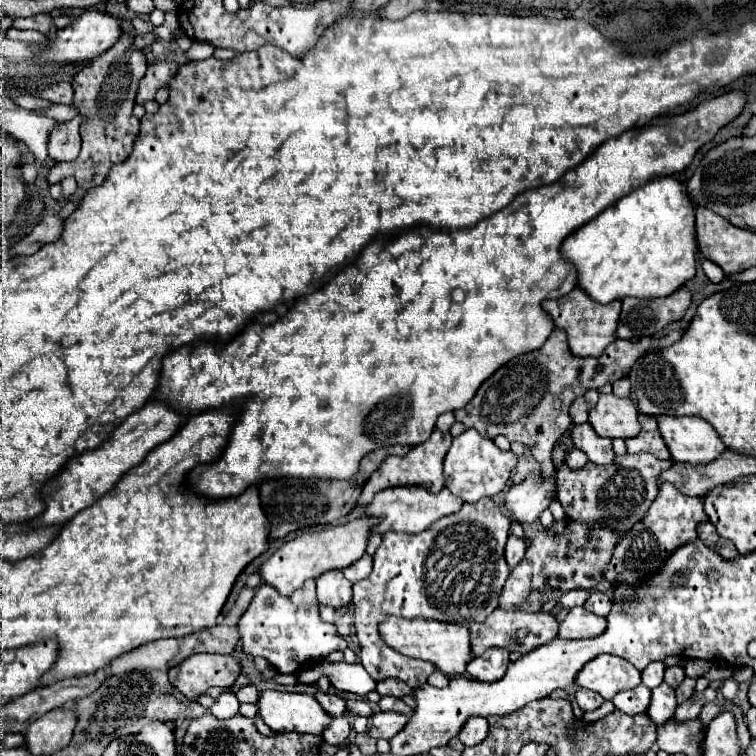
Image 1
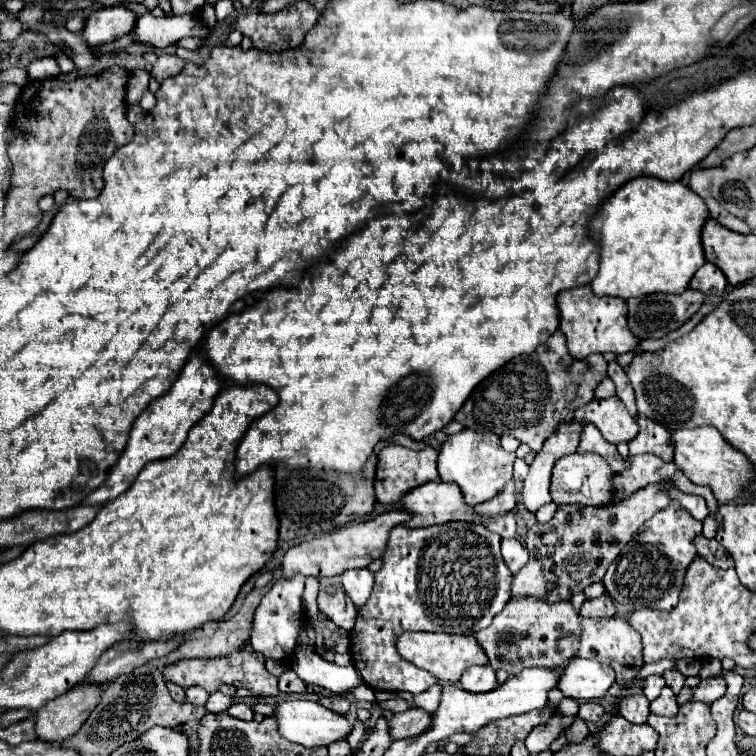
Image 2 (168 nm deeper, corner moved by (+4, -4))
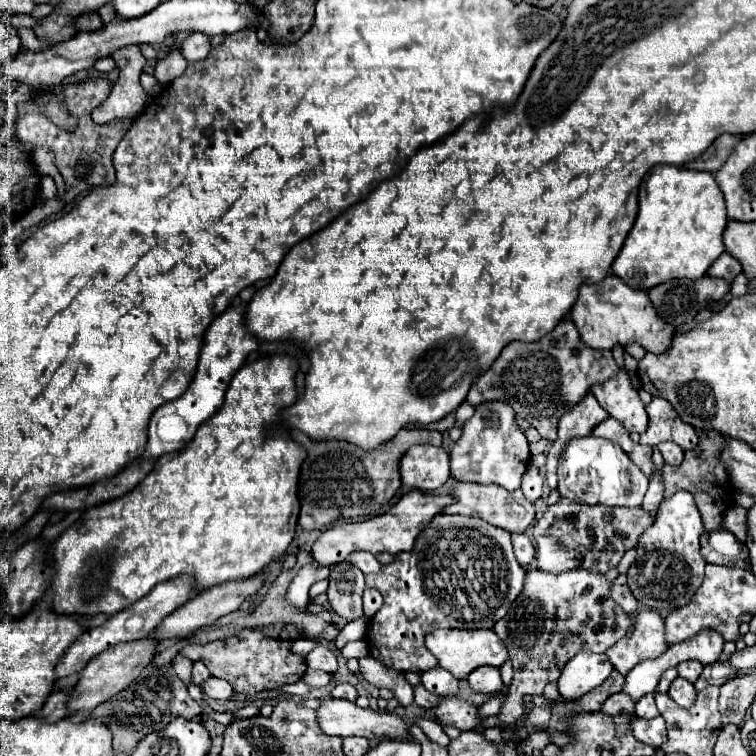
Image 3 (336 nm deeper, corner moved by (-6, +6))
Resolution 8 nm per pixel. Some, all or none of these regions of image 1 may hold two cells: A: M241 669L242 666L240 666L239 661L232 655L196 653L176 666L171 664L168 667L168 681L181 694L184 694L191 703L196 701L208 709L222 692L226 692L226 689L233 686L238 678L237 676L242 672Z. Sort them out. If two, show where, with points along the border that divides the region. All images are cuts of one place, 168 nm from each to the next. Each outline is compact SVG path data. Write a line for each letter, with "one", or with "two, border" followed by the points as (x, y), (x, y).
A: two, border (225, 689), (222, 686), (211, 686), (195, 700)

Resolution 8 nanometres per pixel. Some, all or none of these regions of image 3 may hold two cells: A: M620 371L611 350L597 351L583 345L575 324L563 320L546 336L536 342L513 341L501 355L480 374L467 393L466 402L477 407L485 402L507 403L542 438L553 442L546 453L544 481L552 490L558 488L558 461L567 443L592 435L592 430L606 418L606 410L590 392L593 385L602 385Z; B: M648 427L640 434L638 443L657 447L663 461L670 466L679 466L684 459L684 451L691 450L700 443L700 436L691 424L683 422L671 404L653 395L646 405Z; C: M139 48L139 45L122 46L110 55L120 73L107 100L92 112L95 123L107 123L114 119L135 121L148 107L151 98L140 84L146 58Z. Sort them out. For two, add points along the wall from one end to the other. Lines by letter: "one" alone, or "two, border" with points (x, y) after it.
A: two, border (589, 392), (558, 420), (556, 437), (553, 442)
B: two, border (656, 446), (661, 441), (670, 440), (674, 441), (684, 450)
C: one

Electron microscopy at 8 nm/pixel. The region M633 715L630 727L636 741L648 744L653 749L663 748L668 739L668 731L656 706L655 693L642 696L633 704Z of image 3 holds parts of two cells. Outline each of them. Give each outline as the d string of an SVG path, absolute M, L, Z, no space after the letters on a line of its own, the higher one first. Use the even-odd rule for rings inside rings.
M655 693L642 696L636 704L633 704L633 715L643 719L653 719L660 716L656 706Z
M634 716L630 723L633 737L636 741L643 744L648 744L653 749L663 748L668 739L668 731L666 722L662 716L657 716L653 719L643 719Z

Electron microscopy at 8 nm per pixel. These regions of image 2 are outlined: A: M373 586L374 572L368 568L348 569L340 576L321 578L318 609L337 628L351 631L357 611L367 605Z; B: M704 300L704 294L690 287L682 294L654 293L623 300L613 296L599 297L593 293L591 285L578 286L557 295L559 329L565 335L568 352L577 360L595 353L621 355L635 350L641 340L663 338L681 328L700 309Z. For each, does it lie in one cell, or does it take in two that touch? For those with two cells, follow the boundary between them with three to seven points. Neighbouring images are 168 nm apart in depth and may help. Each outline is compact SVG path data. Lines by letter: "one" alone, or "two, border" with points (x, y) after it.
A: two, border (340, 576), (344, 591), (357, 609)
B: two, border (626, 300), (628, 328), (640, 340)

